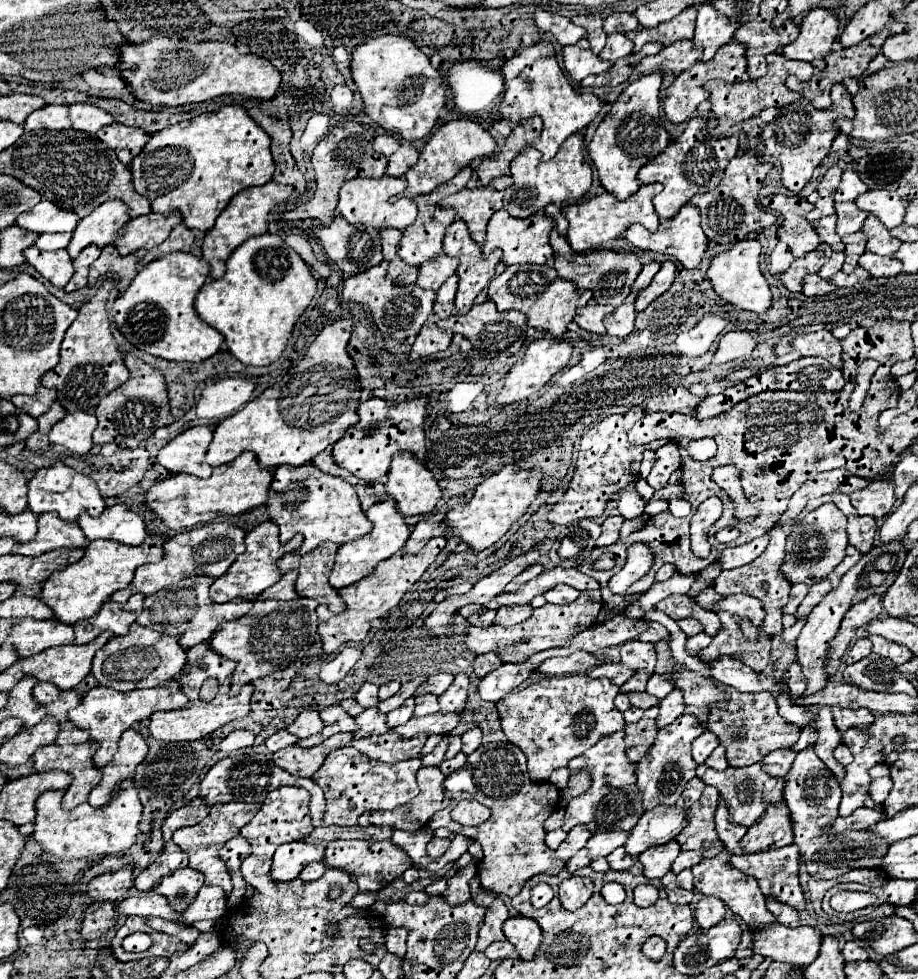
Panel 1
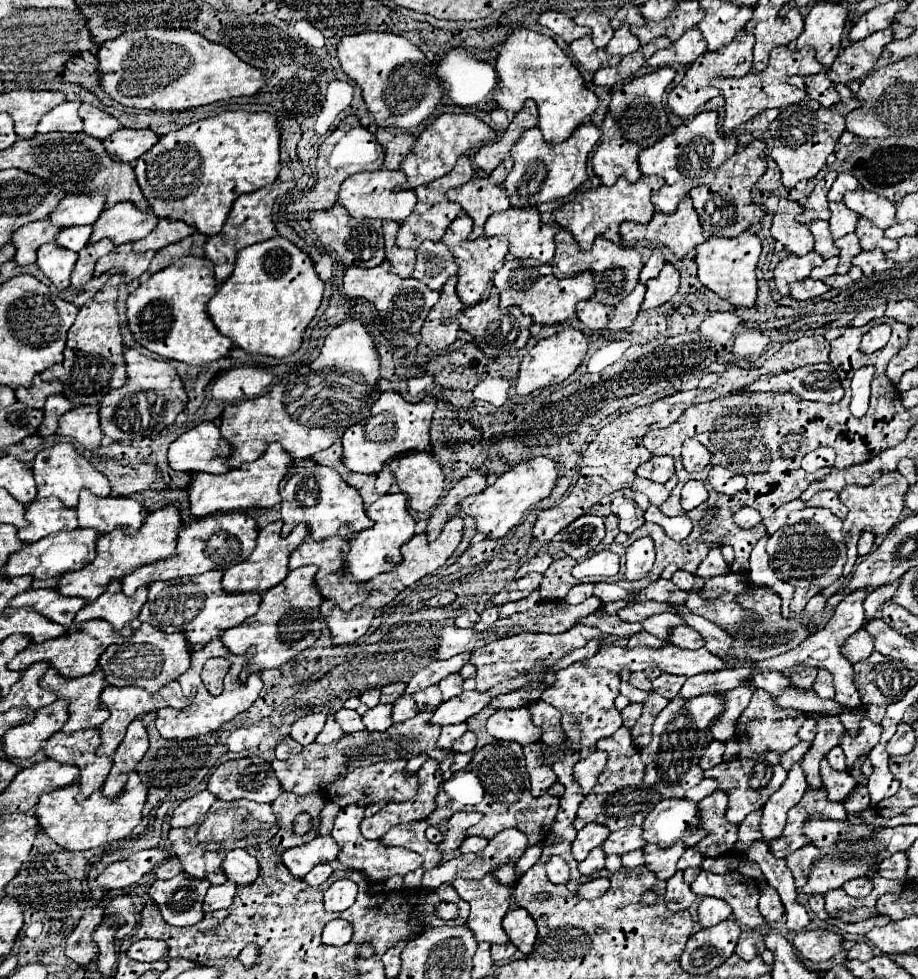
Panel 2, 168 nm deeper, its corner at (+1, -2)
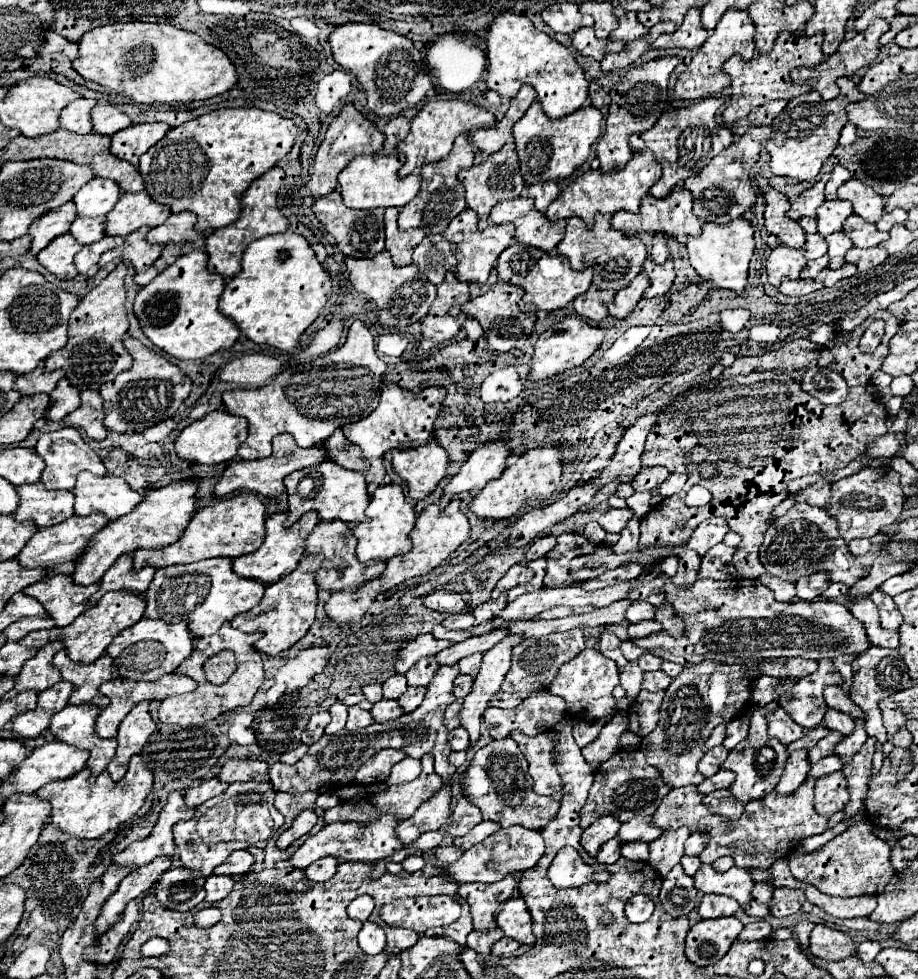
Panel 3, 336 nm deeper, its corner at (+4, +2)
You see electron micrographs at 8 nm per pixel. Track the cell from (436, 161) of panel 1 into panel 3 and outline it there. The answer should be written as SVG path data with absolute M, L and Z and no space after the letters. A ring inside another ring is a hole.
M448 99L448 101L430 101L426 103L418 115L412 119L412 129L406 135L406 139L398 145L398 153L406 157L402 169L398 171L400 177L408 177L412 173L418 173L422 165L426 163L438 163L448 157L452 143L458 135L472 135L474 131L482 127L492 127L494 125L494 115L488 113L486 109L480 109L472 103L460 101L460 99Z

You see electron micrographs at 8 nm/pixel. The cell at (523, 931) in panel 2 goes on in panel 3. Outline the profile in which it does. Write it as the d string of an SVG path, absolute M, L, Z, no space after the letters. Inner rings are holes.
M522 897L508 899L504 903L504 909L496 917L498 927L504 931L506 937L516 939L520 945L532 945L534 935L532 935L532 919L528 913L528 907Z

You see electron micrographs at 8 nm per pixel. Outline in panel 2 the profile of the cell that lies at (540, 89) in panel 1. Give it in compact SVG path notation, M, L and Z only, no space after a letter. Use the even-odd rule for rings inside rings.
M523 27L513 29L513 33L501 45L501 51L499 51L497 61L495 61L495 71L497 71L499 81L497 81L497 87L493 91L493 99L497 101L497 105L505 111L517 113L523 107L525 99L533 99L539 107L539 129L543 131L545 141L549 141L551 145L561 143L563 139L569 139L569 135L575 131L575 127L583 125L593 115L593 111L597 109L599 101L597 101L595 93L589 87L585 87L585 79L577 71L573 61L561 51L561 47L551 37L535 33L531 29L523 29Z

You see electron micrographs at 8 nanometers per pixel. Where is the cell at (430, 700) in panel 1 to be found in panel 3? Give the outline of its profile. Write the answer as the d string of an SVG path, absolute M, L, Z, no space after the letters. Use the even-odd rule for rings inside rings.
M434 657L420 659L420 663L416 663L416 665L406 673L408 685L412 685L412 687L428 687L428 685L432 683L436 671L438 671L438 667L436 667Z

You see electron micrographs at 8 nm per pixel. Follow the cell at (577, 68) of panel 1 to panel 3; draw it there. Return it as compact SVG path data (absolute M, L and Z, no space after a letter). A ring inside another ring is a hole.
M582 27L574 33L572 45L576 51L584 57L592 57L596 61L602 61L606 53L618 53L624 49L624 43L620 41L608 41L608 39L598 39L592 31L592 27Z

